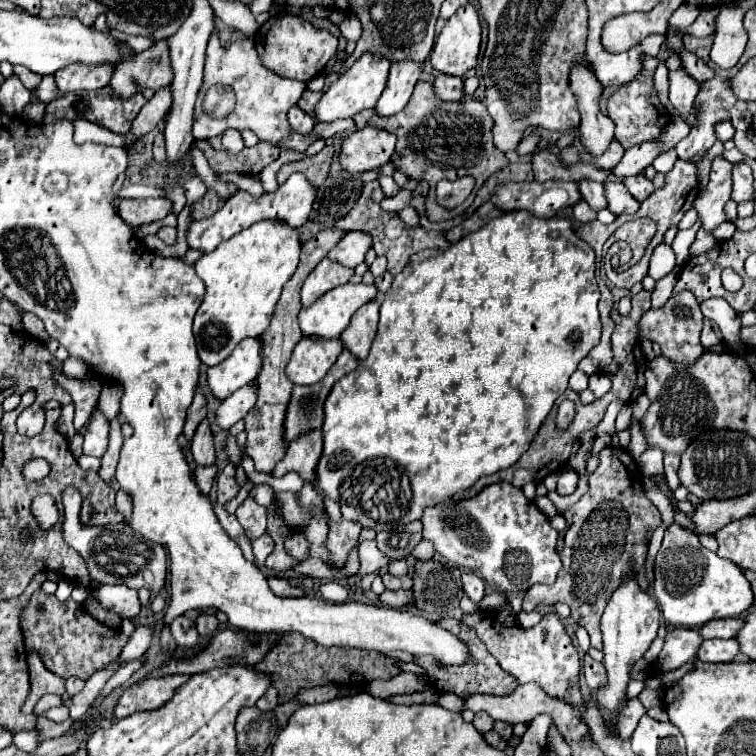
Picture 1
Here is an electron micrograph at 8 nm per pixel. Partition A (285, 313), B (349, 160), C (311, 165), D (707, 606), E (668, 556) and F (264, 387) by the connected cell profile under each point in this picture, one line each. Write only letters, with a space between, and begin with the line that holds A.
A F
B
C
D E

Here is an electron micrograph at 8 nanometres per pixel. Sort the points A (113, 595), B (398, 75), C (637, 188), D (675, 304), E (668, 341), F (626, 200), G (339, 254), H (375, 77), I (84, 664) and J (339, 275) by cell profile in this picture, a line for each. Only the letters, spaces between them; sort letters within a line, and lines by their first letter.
A
B
C
D E
F
G
H
I
J

